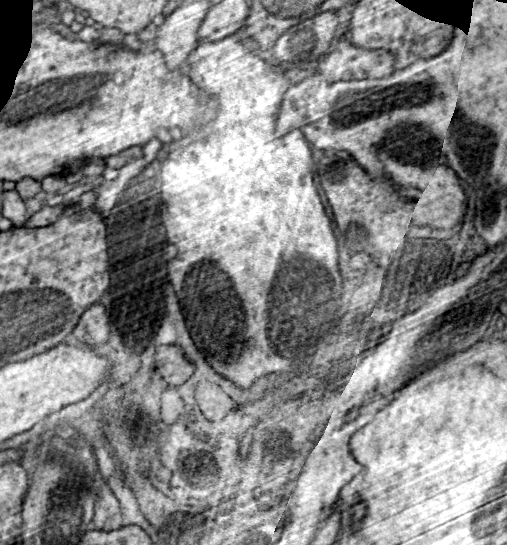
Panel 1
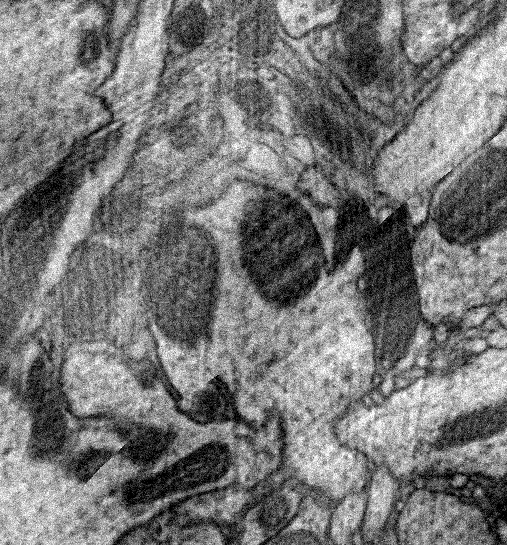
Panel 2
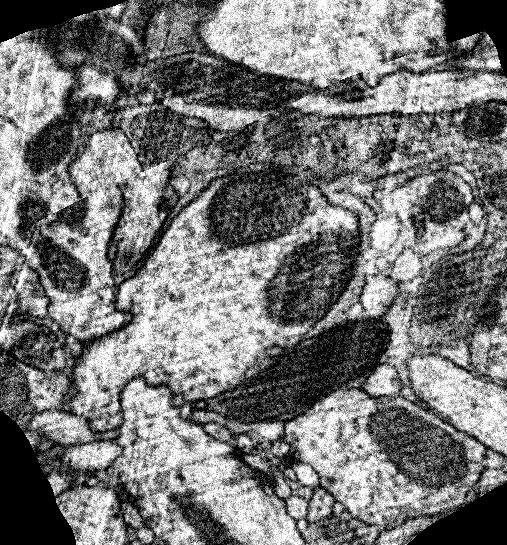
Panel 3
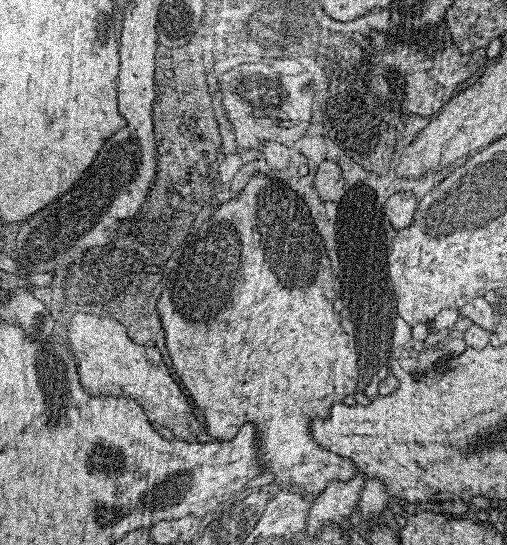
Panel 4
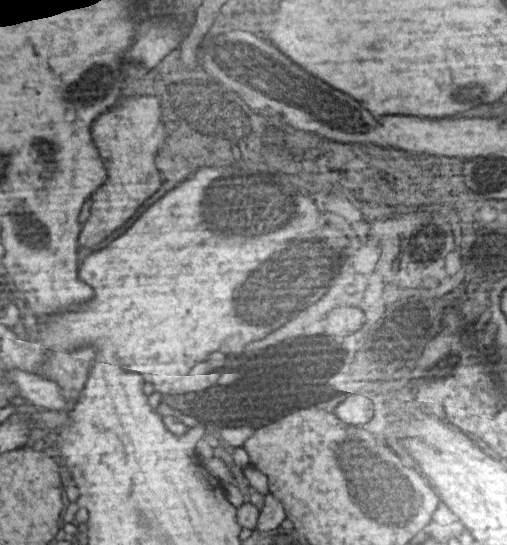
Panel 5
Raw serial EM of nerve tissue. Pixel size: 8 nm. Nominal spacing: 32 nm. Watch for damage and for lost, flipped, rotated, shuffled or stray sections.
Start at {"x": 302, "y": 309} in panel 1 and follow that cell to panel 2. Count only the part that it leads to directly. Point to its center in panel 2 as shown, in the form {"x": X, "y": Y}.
{"x": 290, "y": 328}

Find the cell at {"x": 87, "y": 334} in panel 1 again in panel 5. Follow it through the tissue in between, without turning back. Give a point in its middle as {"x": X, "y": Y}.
{"x": 357, "y": 410}

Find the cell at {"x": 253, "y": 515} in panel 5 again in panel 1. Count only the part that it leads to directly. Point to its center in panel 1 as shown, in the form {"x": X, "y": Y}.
{"x": 28, "y": 186}

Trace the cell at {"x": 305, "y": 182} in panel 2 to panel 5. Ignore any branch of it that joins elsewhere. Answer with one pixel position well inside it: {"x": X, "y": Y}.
{"x": 344, "y": 321}

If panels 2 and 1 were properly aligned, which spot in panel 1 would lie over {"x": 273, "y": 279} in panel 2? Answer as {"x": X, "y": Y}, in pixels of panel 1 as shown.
{"x": 223, "y": 289}

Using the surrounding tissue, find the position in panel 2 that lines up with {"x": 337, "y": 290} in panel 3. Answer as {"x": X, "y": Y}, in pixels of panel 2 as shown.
{"x": 305, "y": 220}

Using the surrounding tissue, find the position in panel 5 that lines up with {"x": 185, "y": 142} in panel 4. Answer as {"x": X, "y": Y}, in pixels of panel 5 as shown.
{"x": 369, "y": 174}

